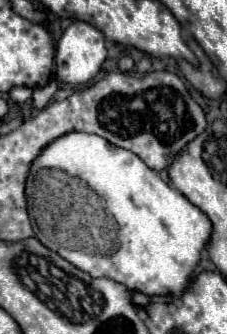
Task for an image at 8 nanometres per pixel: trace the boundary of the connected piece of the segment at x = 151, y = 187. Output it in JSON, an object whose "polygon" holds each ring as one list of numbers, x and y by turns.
{"polygon":[[69,131,51,141,31,163,27,185,31,185,31,189,25,191,27,207,37,239,91,277,107,277,145,295,181,295,211,235,211,221,201,209,167,185,159,173,149,169,133,151,115,147,101,135]]}

